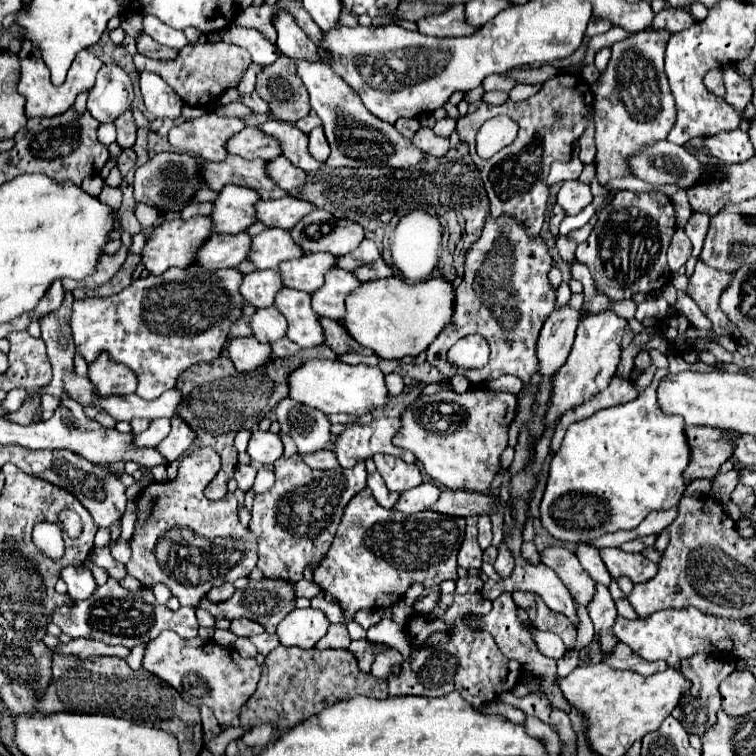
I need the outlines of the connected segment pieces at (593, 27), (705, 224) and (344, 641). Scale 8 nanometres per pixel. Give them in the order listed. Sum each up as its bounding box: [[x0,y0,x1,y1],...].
[[585,20,612,38],[685,212,709,258],[314,624,351,650]]

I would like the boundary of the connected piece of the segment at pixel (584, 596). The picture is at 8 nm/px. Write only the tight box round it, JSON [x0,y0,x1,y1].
[541,548,595,606]

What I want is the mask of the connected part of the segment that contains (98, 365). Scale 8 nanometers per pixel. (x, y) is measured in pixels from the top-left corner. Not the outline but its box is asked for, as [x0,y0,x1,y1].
[89,354,137,396]

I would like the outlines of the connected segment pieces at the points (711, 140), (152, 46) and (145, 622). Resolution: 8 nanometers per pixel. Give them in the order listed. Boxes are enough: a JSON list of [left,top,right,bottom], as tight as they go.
[[703,130,755,164],[137,34,179,60],[53,578,199,648]]

